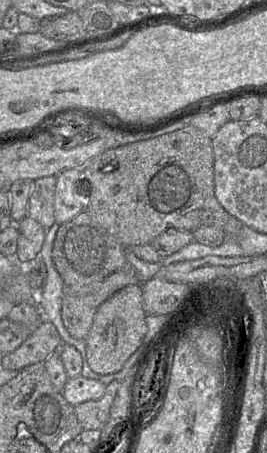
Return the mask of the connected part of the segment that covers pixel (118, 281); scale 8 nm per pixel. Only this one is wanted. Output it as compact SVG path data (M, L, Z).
M87 210L60 224L52 260L63 282L61 317L68 333L85 340L99 306L120 289L139 284L134 268L127 260L125 247L112 237Z

